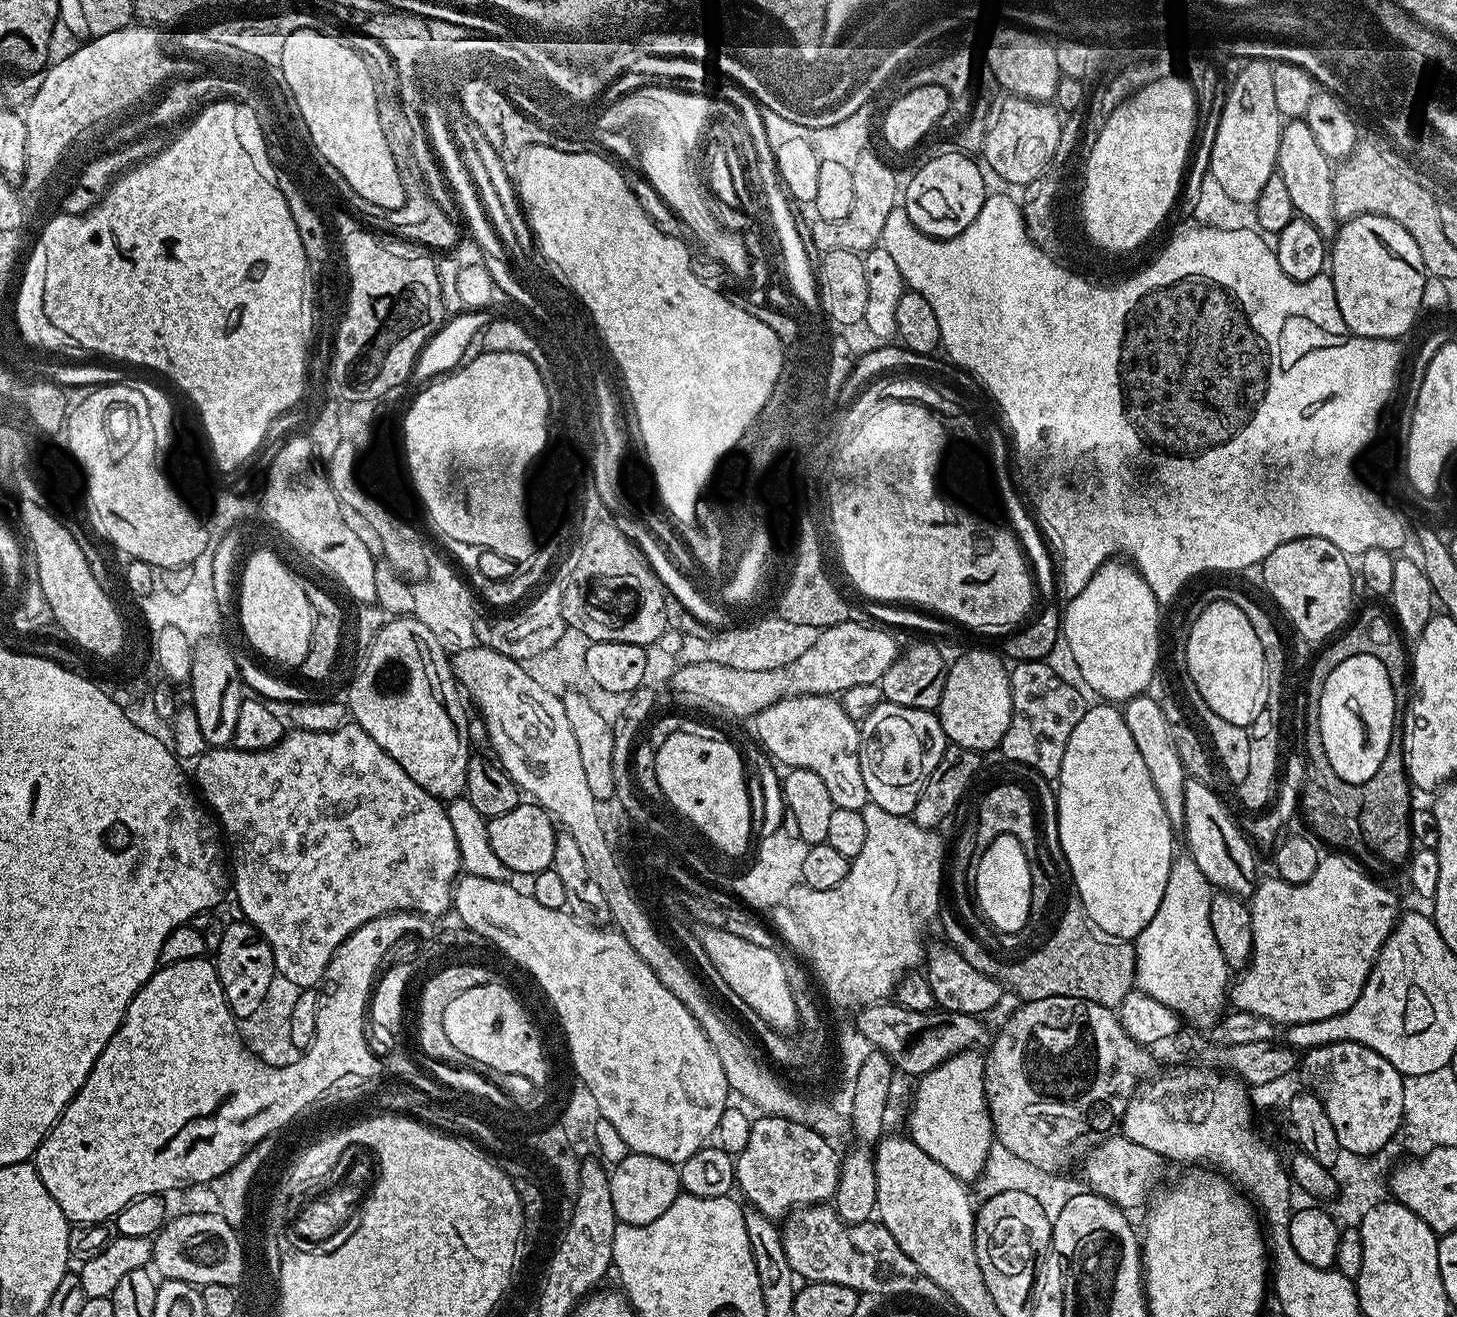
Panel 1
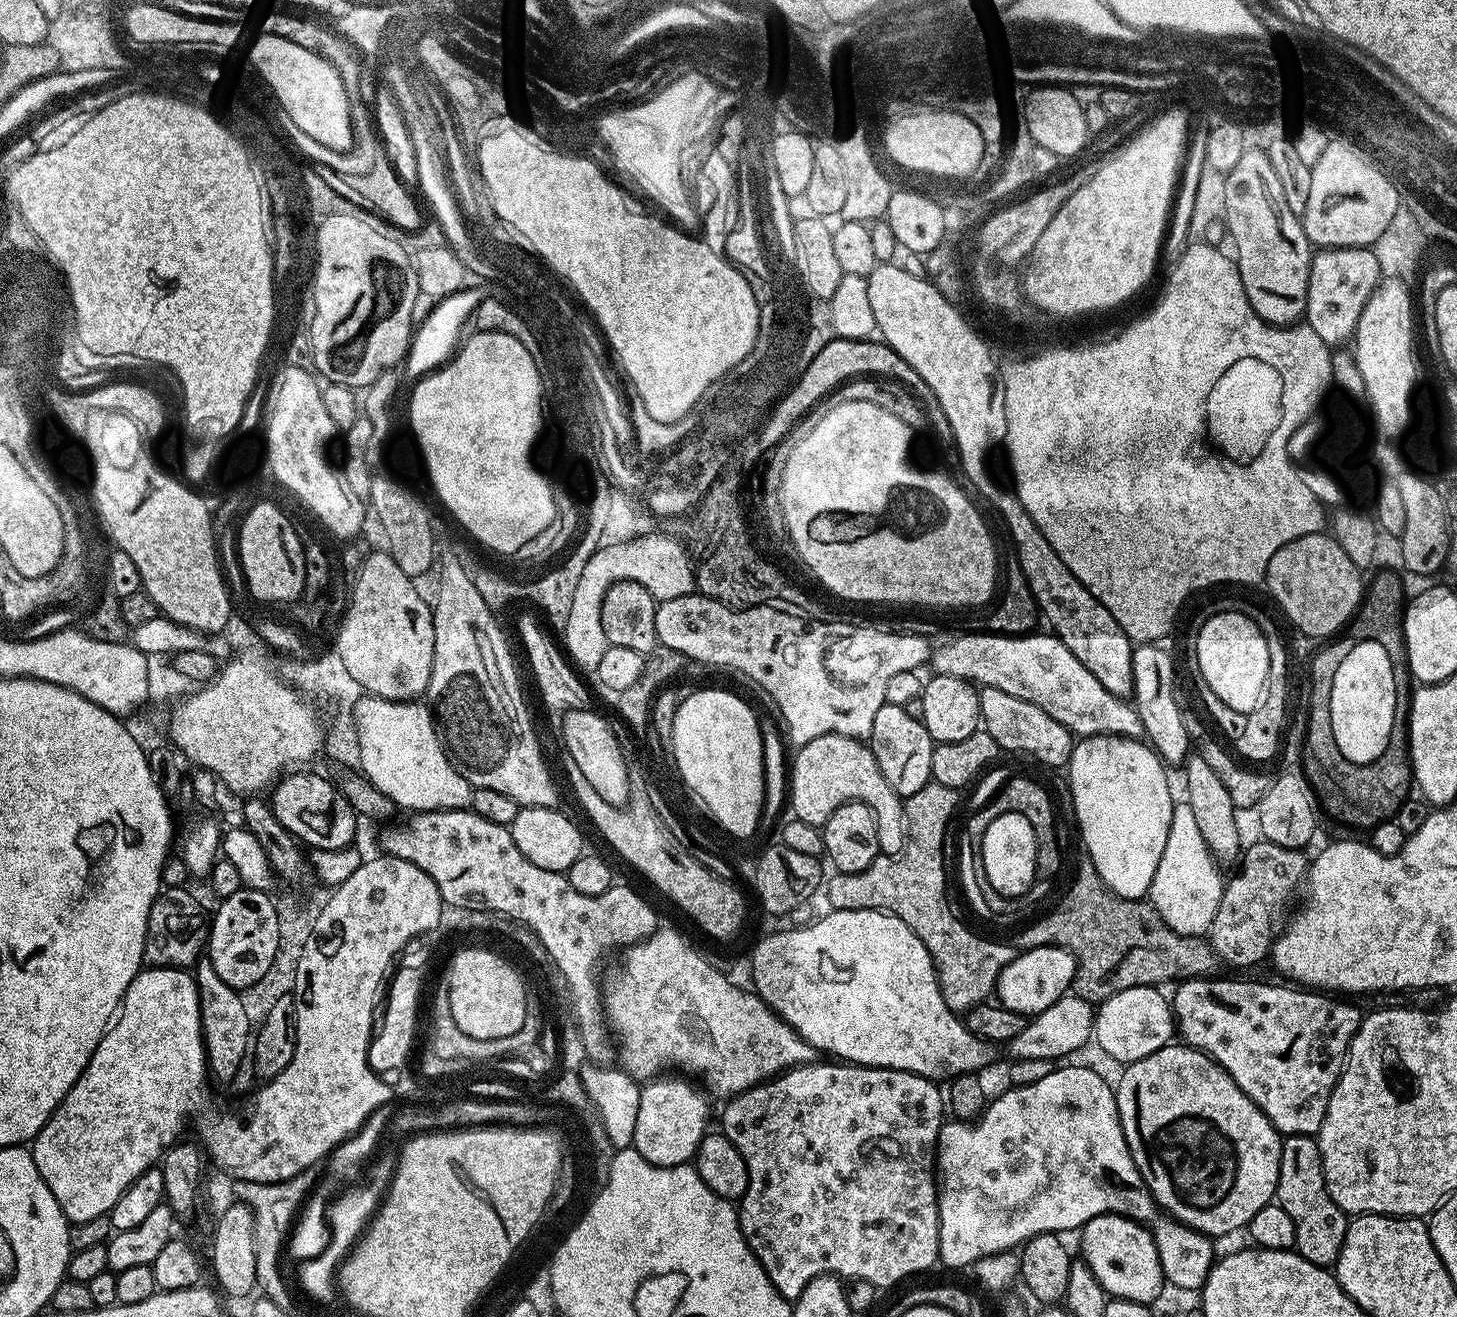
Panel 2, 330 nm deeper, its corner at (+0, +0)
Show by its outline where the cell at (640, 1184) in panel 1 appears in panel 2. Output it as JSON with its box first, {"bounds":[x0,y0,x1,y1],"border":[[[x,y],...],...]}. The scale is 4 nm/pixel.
{"bounds":[631,1074,710,1168],"border":[[[661,1074],[641,1087],[638,1122],[634,1122],[631,1147],[636,1148],[646,1162],[669,1168],[687,1164],[695,1157],[702,1138],[710,1128],[709,1097],[691,1083],[695,1084],[680,1074]]]}

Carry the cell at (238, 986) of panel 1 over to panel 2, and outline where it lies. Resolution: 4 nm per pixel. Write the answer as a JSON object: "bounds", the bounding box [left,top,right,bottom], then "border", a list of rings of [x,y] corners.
{"bounds":[206,887,278,990],"border":[[[242,887],[236,893],[219,901],[220,909],[210,920],[210,931],[206,945],[206,956],[226,985],[237,990],[254,986],[266,970],[270,970],[270,962],[274,962],[274,954],[278,954],[278,914],[273,897],[267,892]]]}

